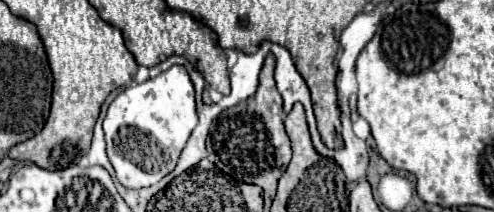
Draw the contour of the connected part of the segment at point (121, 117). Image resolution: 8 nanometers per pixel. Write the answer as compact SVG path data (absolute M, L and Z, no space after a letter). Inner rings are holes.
M172 65L144 83L132 83L110 103L104 119L108 159L116 171L116 179L130 189L156 185L178 165L196 123L194 85L184 65Z

